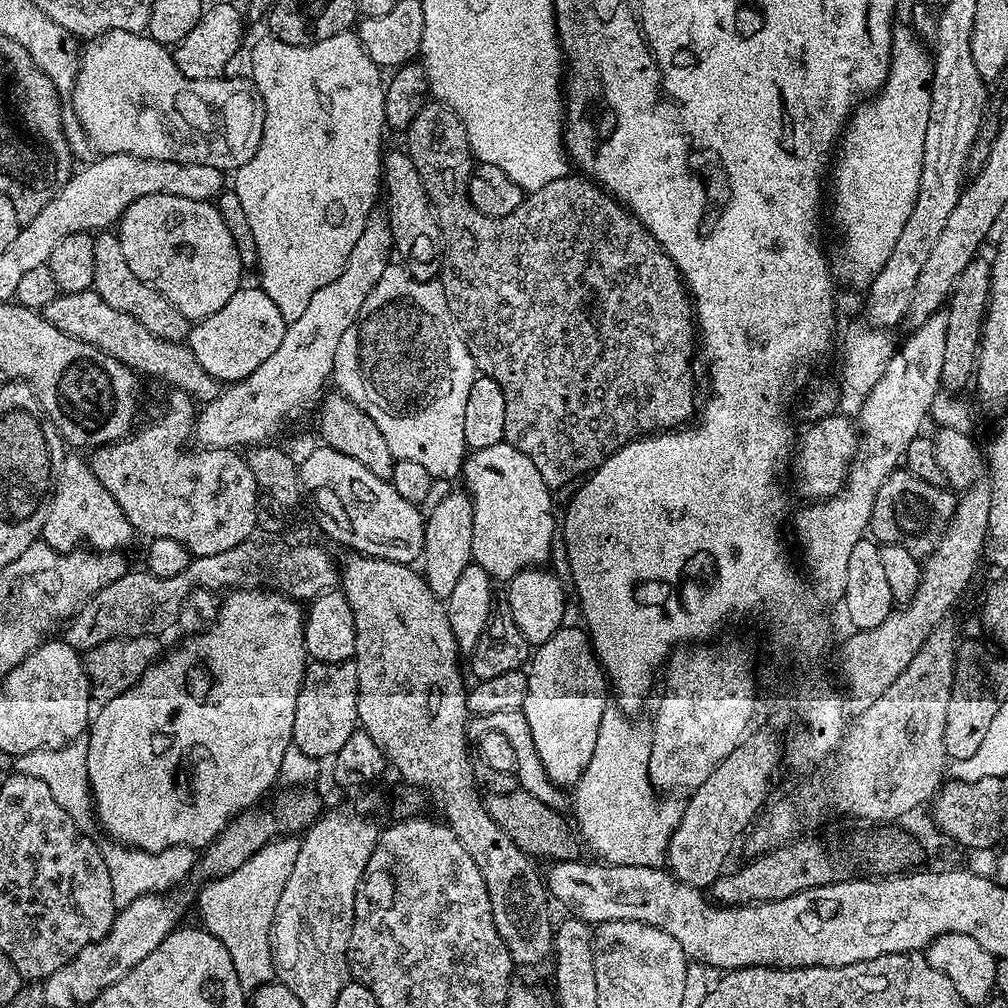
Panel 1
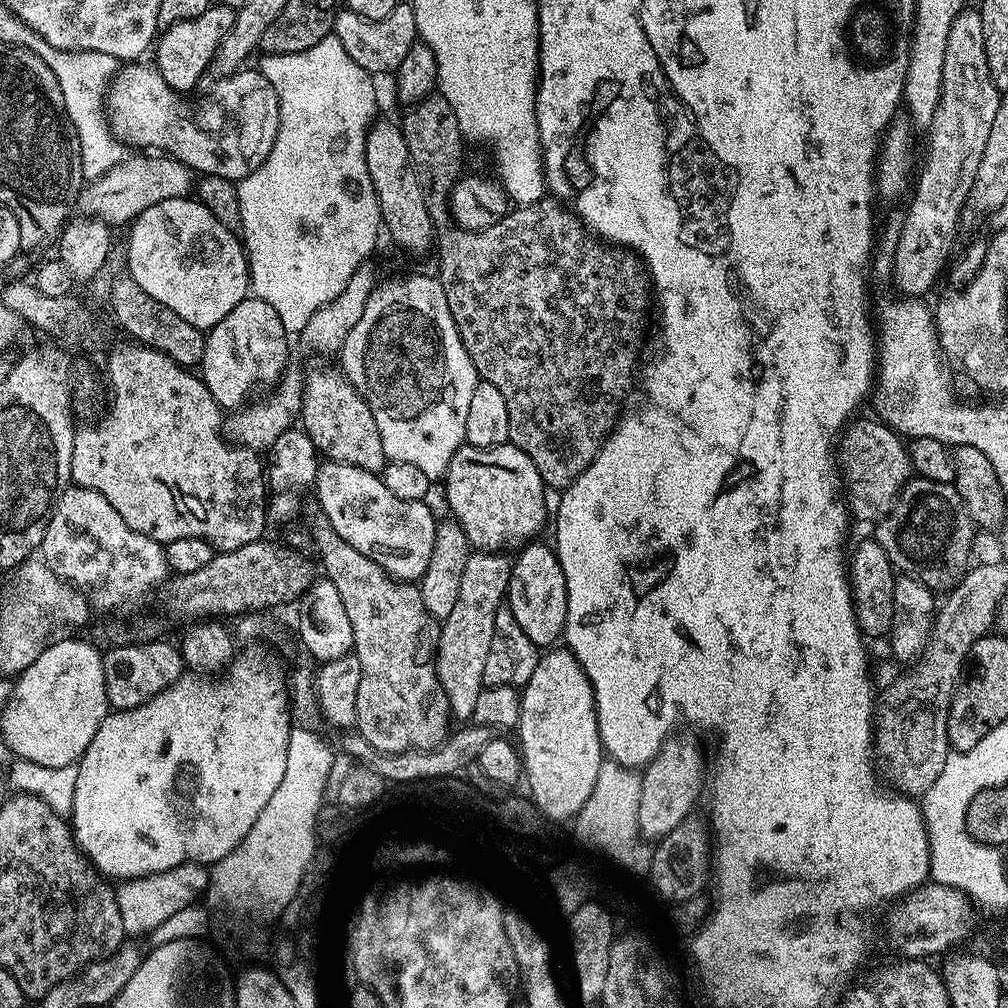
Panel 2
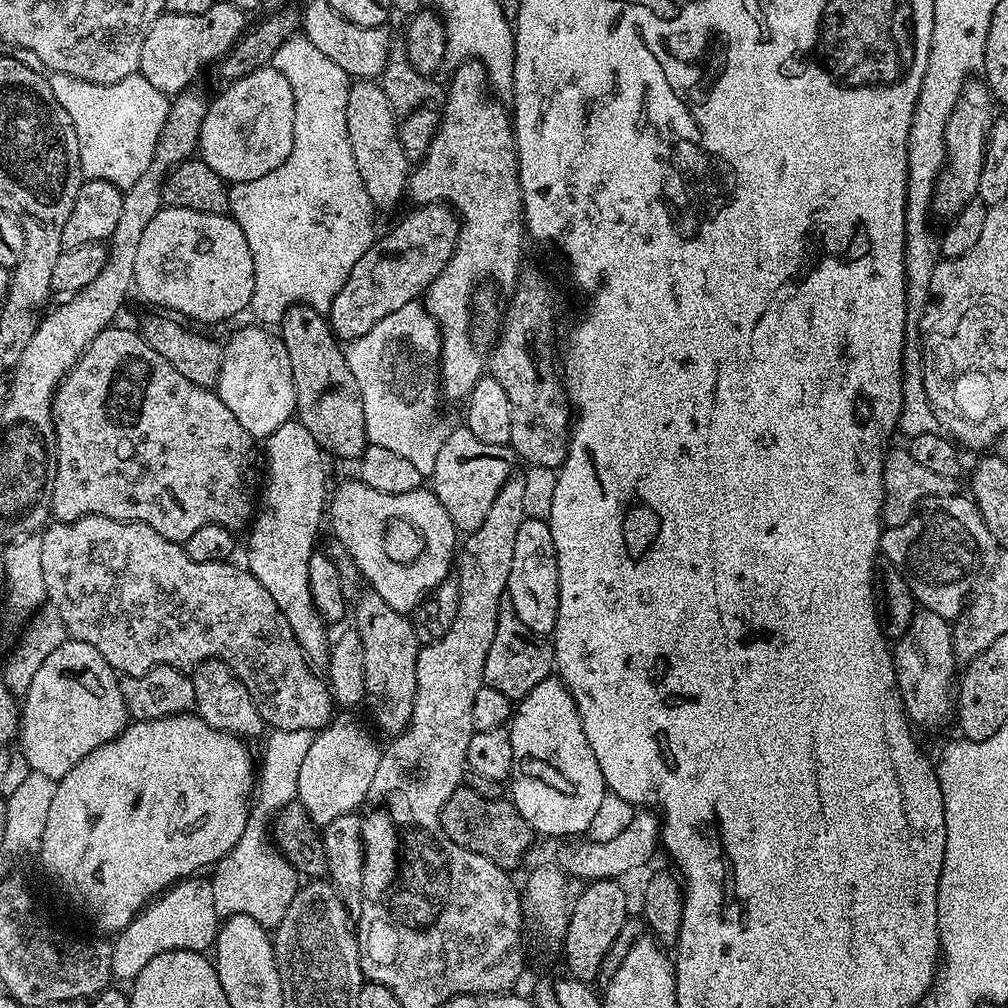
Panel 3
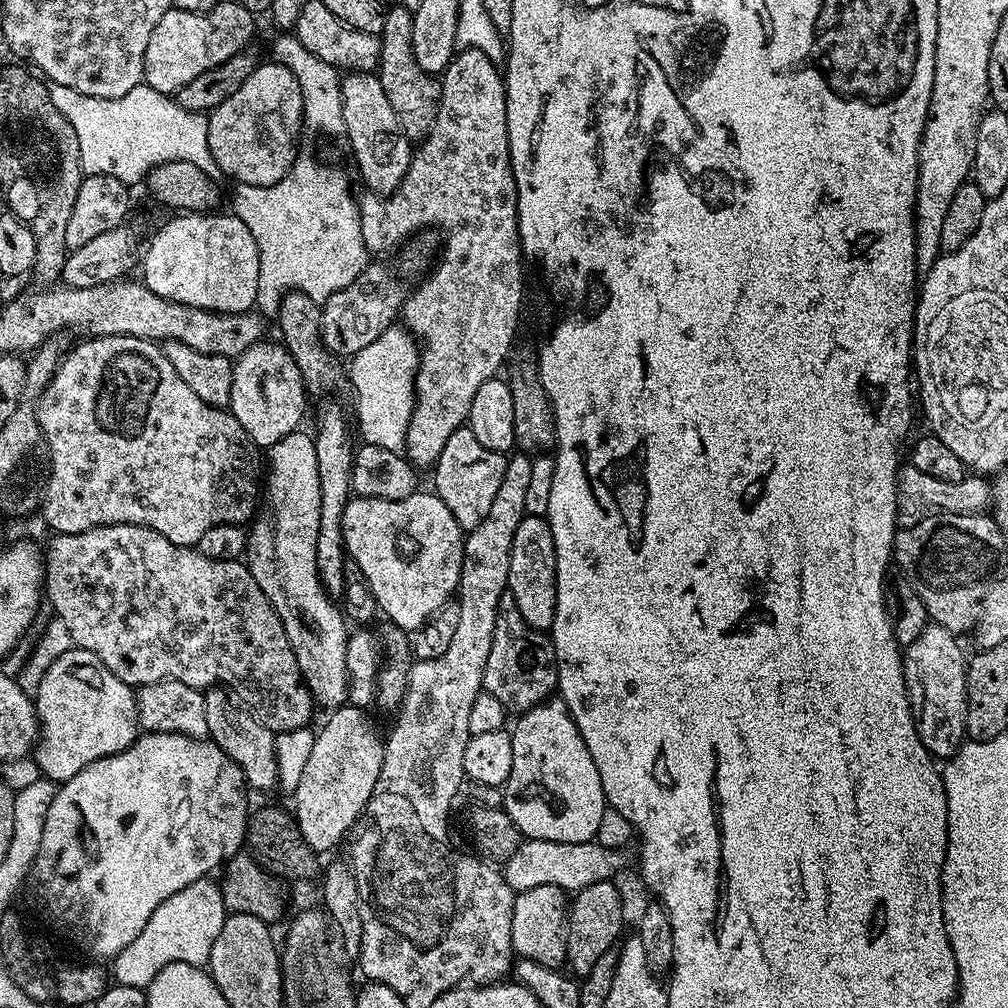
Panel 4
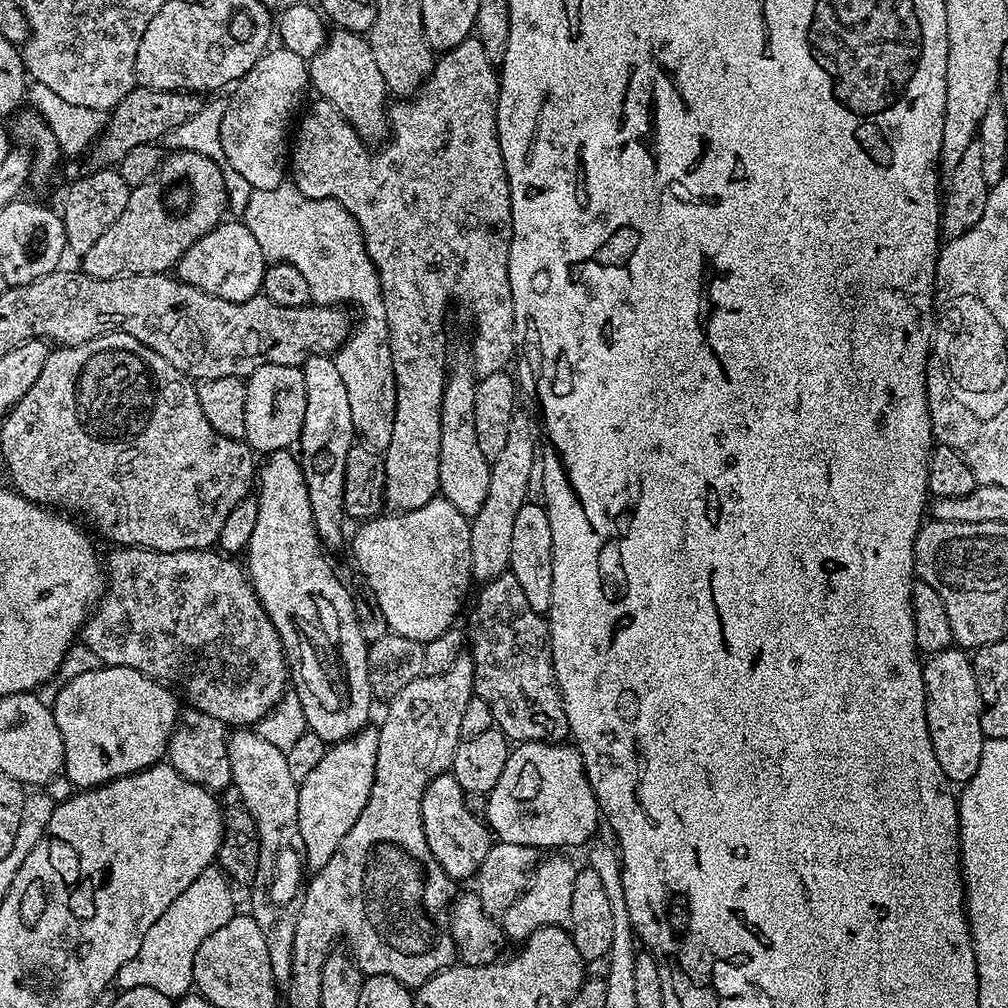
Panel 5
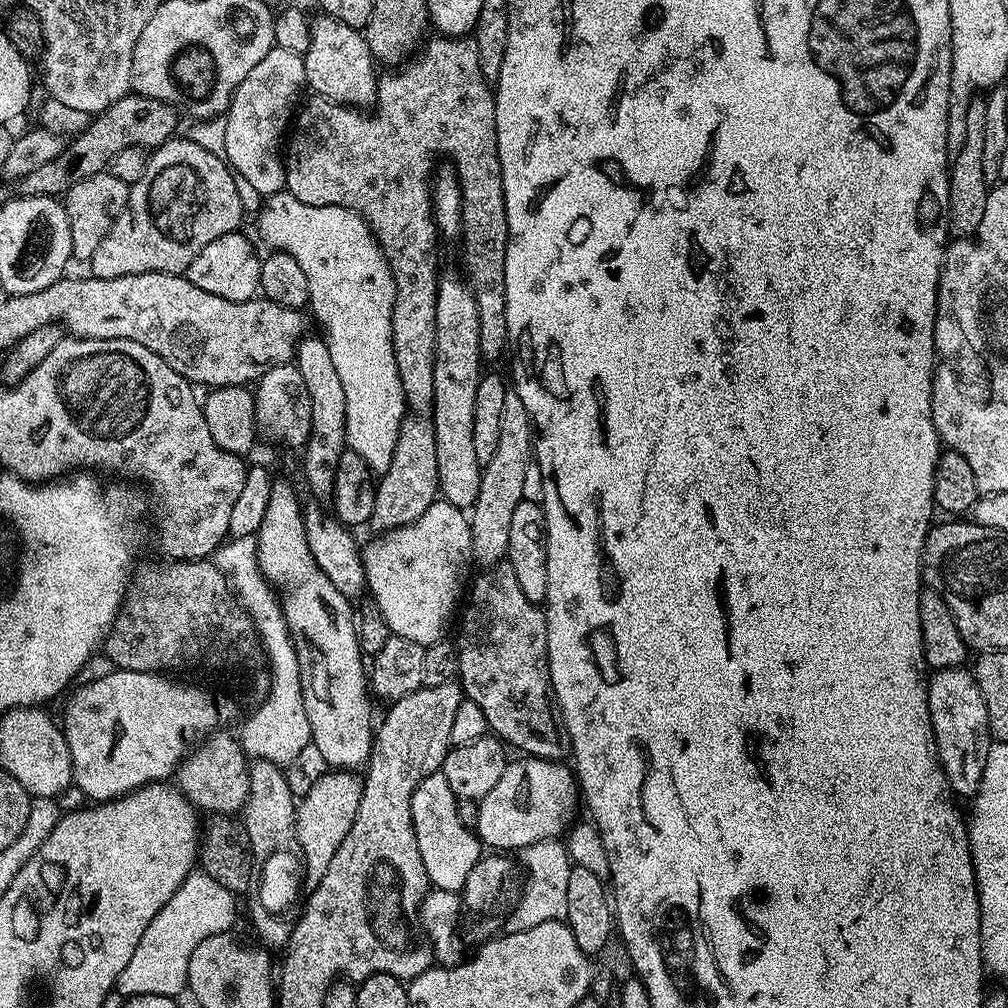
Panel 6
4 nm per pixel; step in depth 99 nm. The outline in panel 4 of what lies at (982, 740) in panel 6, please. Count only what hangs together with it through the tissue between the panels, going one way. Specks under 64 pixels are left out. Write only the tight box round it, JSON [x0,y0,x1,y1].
[902,623,968,762]

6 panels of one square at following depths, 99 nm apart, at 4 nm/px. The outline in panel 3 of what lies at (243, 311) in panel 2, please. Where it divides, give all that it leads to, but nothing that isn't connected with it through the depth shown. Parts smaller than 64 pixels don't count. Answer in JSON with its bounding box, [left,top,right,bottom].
[214,326,296,438]

